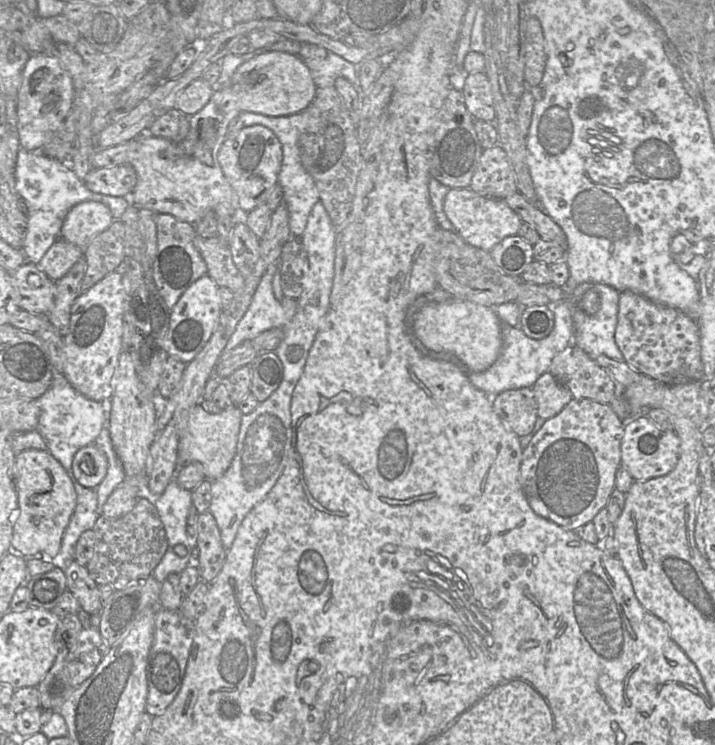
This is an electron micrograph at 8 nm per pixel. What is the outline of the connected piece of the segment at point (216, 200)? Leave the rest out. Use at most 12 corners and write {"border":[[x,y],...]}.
{"border":[[297,55],[243,63],[181,142],[142,133],[131,204],[195,224],[240,211],[218,153],[242,112],[304,111]]}

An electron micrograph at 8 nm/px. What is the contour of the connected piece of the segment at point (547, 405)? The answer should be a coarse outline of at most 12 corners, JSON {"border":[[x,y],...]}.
{"border":[[549,371],[532,390],[538,417],[556,416],[573,399]]}

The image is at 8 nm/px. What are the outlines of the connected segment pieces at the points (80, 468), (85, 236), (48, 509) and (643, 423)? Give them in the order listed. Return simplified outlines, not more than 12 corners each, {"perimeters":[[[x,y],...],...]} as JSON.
{"perimeters":[[[94,443],[73,457],[73,475],[96,489],[105,478],[108,459]],[[96,201],[68,211],[59,238],[85,248],[113,221]],[[48,450],[16,454],[11,547],[55,558],[75,488]],[[645,414],[627,421],[621,465],[635,481],[677,465],[680,439]]]}

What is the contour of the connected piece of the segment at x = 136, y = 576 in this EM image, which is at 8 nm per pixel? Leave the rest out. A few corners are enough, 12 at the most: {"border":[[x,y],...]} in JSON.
{"border":[[153,497],[99,515],[85,567],[115,590],[151,575],[168,547]]}

